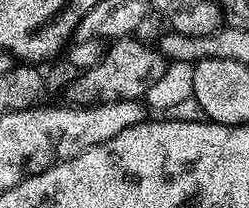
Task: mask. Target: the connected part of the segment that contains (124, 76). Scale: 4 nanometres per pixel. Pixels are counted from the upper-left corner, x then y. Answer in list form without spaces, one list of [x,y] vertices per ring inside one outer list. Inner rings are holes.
[[[128,36],[116,38],[106,47],[101,61],[88,70],[82,71],[71,82],[67,94],[72,103],[80,106],[90,106],[100,102],[134,102],[142,99],[154,88],[155,82],[163,78],[163,73],[169,67],[168,59],[154,45],[146,46],[138,42],[138,37]]]

